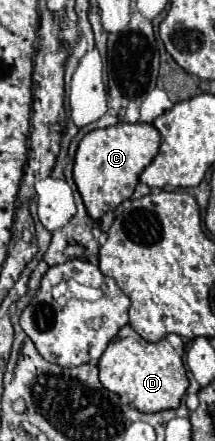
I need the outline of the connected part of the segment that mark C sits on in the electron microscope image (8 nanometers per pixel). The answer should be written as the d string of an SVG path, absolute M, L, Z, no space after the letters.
M115 124L103 130L89 132L77 148L73 180L83 198L83 204L93 220L101 220L107 212L115 210L121 202L131 198L139 184L139 174L159 152L161 136L151 124Z

